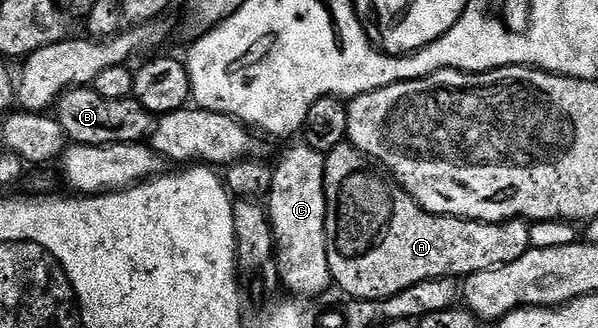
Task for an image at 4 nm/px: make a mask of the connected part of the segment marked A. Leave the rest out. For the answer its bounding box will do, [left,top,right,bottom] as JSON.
[323,142,532,300]

